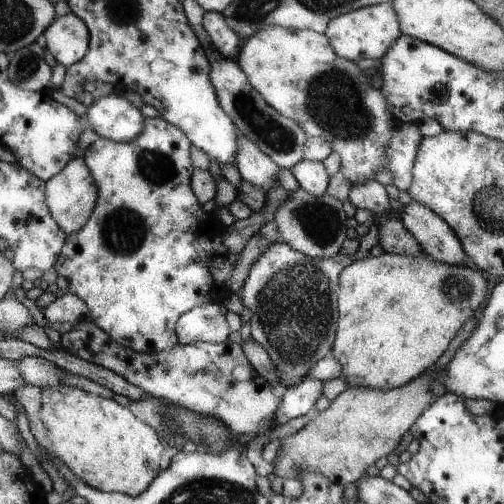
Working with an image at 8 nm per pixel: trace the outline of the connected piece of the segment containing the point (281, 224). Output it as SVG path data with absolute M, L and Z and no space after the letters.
M302 187L287 192L286 196L272 216L282 242L310 258L327 259L340 253L347 230L343 202L328 192L316 196Z

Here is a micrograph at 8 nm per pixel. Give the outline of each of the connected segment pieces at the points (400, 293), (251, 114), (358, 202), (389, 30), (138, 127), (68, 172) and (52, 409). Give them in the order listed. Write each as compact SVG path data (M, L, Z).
M384 252L377 257L369 256L364 259L355 260L352 264L345 266L344 270L339 274L339 299L337 300L339 304L339 319L330 355L334 355L342 363L343 377L348 386L356 385L360 388L370 387L384 390L402 386L404 383L410 382L413 378L420 376L430 366L434 366L436 360L448 350L448 346L454 340L454 336L459 333L459 330L465 325L465 322L468 322L471 317L474 317L474 314L478 312L478 308L482 306L482 302L486 300L486 294L488 294L488 288L486 286L488 284L484 276L482 276L480 269L476 269L474 266L437 261L426 253L419 255L401 255Z
M223 58L211 64L209 72L211 83L218 95L220 104L232 119L236 128L254 142L274 164L281 169L291 169L304 160L305 142L309 137L295 120L280 114L264 97L248 82L246 74L238 66L236 60Z
M374 179L354 183L349 192L349 198L354 208L364 208L364 210L370 210L372 214L384 214L391 208L385 186Z
M386 1L377 5L368 5L333 18L328 23L325 35L337 55L355 63L360 58L379 59L389 49L389 46L392 46L392 43L400 38L402 31L392 3Z
M114 94L94 101L82 120L84 129L90 127L100 137L121 143L132 142L142 134L147 121L133 103Z
M76 157L45 181L46 206L56 224L67 236L78 232L92 216L97 201L97 188L91 170L83 157Z
M60 384L43 390L39 417L55 455L80 480L98 490L142 494L161 471L159 462L166 444L149 424L114 399Z

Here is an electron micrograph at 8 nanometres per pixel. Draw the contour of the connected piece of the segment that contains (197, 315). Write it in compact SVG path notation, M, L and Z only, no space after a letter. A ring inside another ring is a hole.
M208 303L194 307L177 320L175 331L181 345L197 342L220 344L230 336L225 304Z

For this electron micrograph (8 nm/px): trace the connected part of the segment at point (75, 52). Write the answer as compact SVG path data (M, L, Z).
M74 13L56 17L43 32L46 47L57 64L68 68L77 63L90 48L90 33L86 23Z

